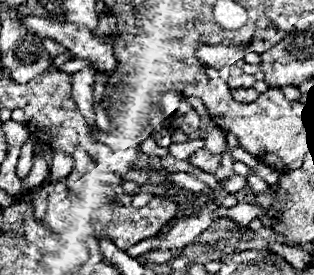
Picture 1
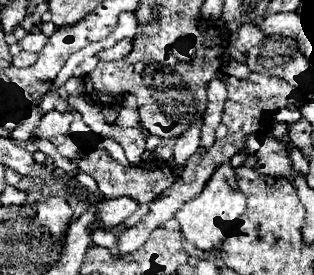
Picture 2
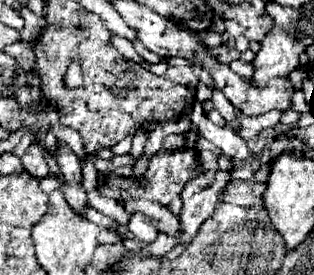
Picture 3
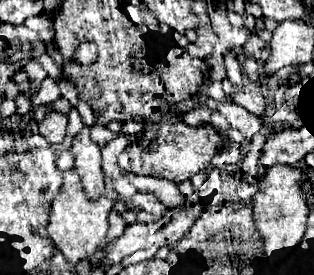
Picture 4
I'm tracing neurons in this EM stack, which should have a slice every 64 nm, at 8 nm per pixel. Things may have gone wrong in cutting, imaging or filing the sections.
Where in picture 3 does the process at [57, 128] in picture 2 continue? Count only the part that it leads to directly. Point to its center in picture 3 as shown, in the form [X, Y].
[222, 137]

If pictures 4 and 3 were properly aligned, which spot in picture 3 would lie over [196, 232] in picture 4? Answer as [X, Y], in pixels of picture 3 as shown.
[207, 230]

